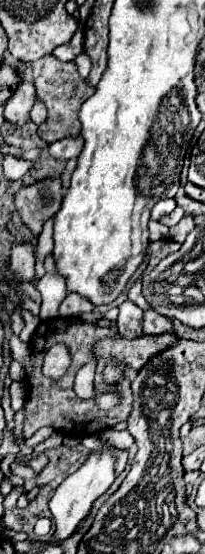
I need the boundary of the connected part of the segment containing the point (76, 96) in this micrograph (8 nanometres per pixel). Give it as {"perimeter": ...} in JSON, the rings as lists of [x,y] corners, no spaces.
{"perimeter":[[[48,54],[48,56],[32,62],[32,74],[34,74],[36,96],[48,108],[48,120],[38,126],[38,136],[48,144],[62,140],[62,138],[76,138],[80,134],[78,110],[80,110],[82,102],[94,94],[94,88],[88,86],[80,78],[76,62],[60,62],[54,54]]]}

